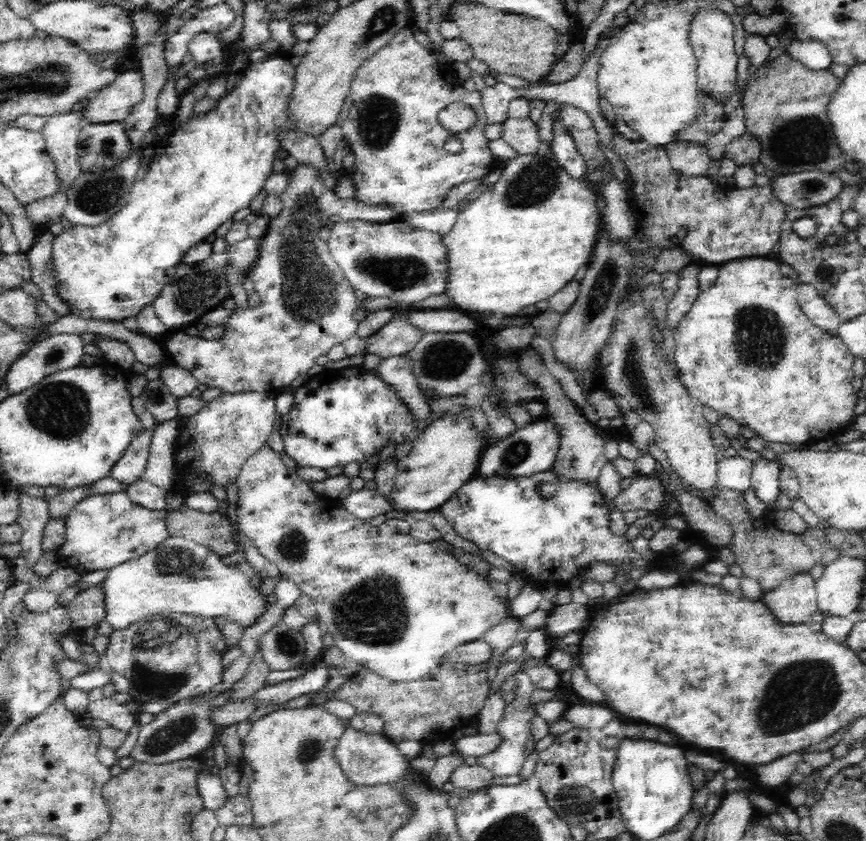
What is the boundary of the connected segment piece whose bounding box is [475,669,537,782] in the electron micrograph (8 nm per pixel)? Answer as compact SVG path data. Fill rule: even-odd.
M518 669L511 677L513 678L513 686L515 686L514 694L516 696L512 702L506 705L504 714L498 723L497 733L501 741L493 751L484 756L477 757L475 763L480 766L484 765L484 768L494 773L494 776L502 782L513 780L520 774L520 770L522 770L522 766L526 760L526 742L528 742L530 732L532 732L532 718L537 715L536 707L530 706L532 692L536 690L536 685L532 683L530 675L524 669Z

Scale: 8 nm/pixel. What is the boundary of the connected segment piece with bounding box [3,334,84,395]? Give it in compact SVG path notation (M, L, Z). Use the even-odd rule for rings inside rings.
M54 334L44 340L38 341L10 366L4 378L3 386L13 395L35 384L38 384L45 376L58 370L68 370L69 367L80 366L84 356L84 342L79 334Z

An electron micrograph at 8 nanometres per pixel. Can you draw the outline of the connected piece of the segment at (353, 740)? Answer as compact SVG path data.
M346 725L344 732L335 748L335 757L339 759L343 773L351 782L358 786L372 786L376 783L404 782L405 772L410 772L408 757L396 750L394 742L384 734L364 734L350 725Z

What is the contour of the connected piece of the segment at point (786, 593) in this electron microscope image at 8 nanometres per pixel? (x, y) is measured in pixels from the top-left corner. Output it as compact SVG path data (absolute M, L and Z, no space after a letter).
M798 572L786 578L776 589L766 591L761 601L771 610L776 619L782 623L810 623L812 615L818 610L816 581L809 572Z

